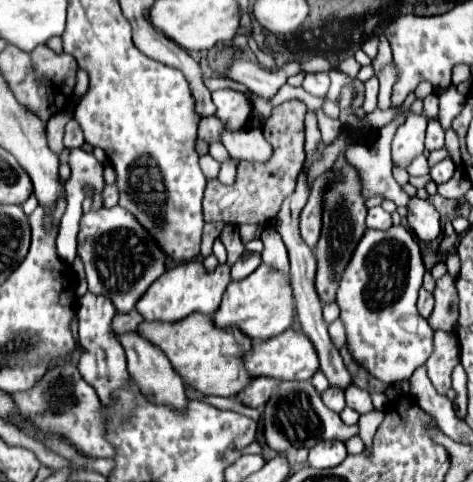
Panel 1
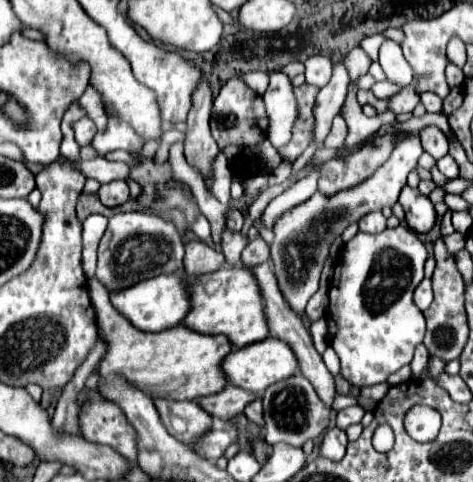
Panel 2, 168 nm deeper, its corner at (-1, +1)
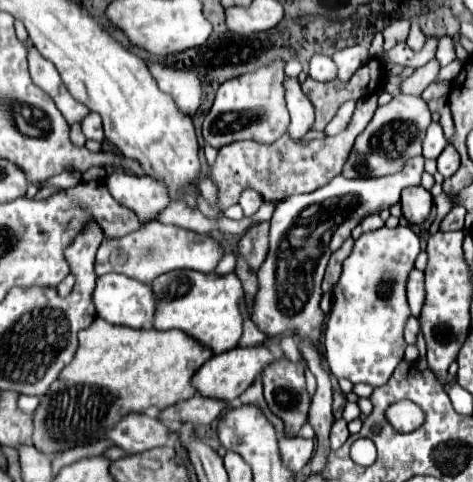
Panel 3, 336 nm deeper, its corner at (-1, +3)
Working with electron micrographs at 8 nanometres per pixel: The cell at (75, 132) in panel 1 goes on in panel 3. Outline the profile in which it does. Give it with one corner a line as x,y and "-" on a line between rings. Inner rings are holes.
89,113
85,117
85,121
81,123
81,131
87,139
93,139
93,141
103,141
103,125
101,125
101,117
97,117
97,113

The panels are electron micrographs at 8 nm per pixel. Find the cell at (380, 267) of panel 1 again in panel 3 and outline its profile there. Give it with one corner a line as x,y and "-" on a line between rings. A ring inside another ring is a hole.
397,225
395,229
381,227
377,231
369,231
361,235
355,245
351,255
343,261
343,271
341,271
341,283
335,285
333,297
335,303
331,307
327,327
325,327
325,357
329,363
331,373
341,379
349,379
351,383
367,383
373,387
385,385
389,377
393,375
395,367
403,361
405,353
405,323
411,317
411,309
407,303
407,279
411,269
415,267
415,259
421,251
419,237
413,233
409,225

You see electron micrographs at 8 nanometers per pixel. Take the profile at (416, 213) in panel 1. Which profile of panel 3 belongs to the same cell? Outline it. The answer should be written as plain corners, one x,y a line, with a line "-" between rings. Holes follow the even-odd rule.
421,185
409,187
401,193
401,205
403,205
403,217
411,225
421,225
427,221
431,207
433,207
433,197
427,189

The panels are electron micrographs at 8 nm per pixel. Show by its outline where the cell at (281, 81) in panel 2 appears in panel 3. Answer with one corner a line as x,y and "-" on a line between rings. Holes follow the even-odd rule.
285,77
283,87
285,87
287,109
289,109
289,115
291,115
291,123
289,123
285,133
291,139
301,139
313,125
313,105
303,95
297,77

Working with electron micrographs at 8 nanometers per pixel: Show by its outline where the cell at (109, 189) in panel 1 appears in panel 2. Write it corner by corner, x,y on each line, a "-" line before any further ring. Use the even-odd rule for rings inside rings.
111,181
101,185
99,189
99,199
105,207
121,207
123,203
129,201
129,187
125,181

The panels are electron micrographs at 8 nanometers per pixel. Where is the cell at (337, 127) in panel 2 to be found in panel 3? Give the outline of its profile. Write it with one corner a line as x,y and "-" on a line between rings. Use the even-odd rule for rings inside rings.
373,93
369,95
369,103
357,101
349,125
339,135
311,141
305,147
301,147
299,141
293,141
287,135
279,137
271,145
263,145
257,141
237,141
233,145
221,147
217,161
213,163
213,179
219,183
219,199
227,203
221,203
219,209
225,211
227,207
235,205
239,201
241,191
247,187
255,189
265,201
277,201
283,195
289,197
295,193
311,193
321,185
327,185
335,175
341,173
345,157
349,157
357,135
371,121
375,109
377,109
377,95

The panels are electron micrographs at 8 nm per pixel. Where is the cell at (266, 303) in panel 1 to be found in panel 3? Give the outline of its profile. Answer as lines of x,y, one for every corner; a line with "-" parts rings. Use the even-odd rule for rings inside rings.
171,271
157,277
153,283
157,293
157,317
153,327
157,329
181,329
203,345
209,345
213,353
223,353
235,349
243,335
243,311
241,281
229,275
213,275
201,271

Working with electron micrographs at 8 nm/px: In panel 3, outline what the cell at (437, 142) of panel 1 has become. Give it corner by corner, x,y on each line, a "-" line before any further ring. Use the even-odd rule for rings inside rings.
431,123
429,129
427,129
427,135
425,135
425,141
423,141
423,157
431,157
431,159
437,159
441,155
441,151
445,149
447,145
447,139
443,135
443,129
439,123

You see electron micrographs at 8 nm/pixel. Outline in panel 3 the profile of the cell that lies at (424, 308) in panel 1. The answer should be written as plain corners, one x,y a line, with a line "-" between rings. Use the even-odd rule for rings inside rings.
413,269
413,273
409,273
407,301
409,301
411,313
413,313
415,317
419,317
421,307
423,307
423,303
425,303
425,277
423,277
423,271

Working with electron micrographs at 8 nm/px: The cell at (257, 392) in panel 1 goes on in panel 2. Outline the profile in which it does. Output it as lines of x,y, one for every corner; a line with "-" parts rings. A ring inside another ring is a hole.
225,385
219,393
209,395
209,397
201,397
201,399
197,399
197,403
209,415
213,415
221,421
227,421
227,419
239,415
243,411
243,407
247,403
251,403
255,397
257,397
255,393
243,391
243,389
233,387
233,385

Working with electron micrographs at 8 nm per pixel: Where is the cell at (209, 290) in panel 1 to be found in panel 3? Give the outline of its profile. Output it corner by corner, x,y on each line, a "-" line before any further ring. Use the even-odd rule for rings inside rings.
117,273
101,275
97,277
97,287
93,293
97,315
113,325
125,325
125,327
151,327
155,313
157,313
157,297
151,289
151,285
141,283
131,277
121,277

